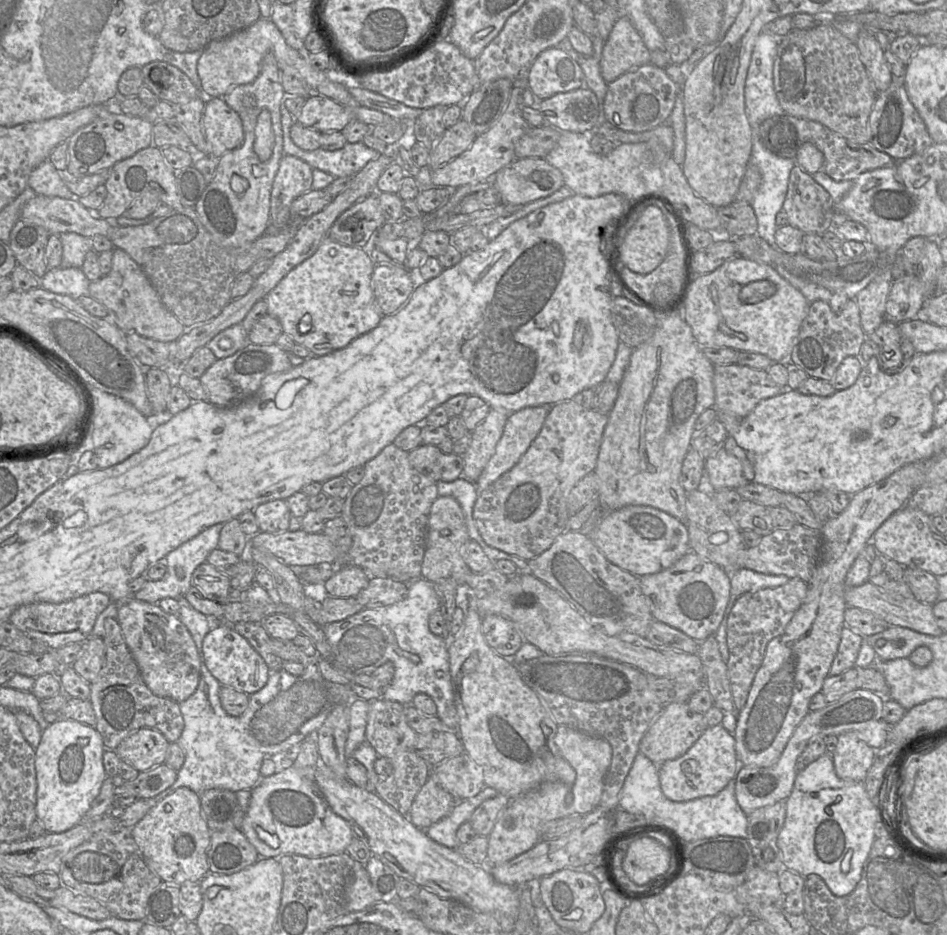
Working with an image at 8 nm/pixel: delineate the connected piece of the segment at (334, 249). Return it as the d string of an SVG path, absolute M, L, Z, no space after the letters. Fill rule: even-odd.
M328 236L315 253L293 268L266 295L268 314L277 318L285 334L306 347L312 356L324 356L348 346L378 326L383 318L377 304L371 277L375 265L367 248L377 247L390 258L405 263L408 241L405 238L373 239L364 248L338 243Z

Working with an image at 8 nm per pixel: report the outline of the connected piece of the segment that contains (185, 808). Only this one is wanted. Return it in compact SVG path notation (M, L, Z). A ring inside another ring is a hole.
M187 787L176 789L154 805L132 827L132 836L146 865L163 882L176 885L185 881L199 883L209 871L211 831L202 814L200 795Z

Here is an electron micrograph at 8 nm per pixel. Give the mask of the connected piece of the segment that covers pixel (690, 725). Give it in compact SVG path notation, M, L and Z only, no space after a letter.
M687 702L670 703L663 707L639 744L639 752L659 765L684 755L707 728L704 714L692 711Z

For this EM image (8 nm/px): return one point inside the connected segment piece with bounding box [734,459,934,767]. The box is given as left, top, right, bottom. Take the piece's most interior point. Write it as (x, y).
(796, 663)

